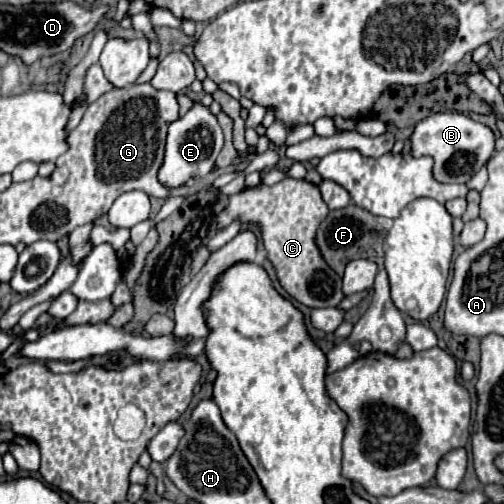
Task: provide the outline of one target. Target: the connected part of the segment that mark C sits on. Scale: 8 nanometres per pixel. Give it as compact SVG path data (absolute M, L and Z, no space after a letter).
M285 178L273 186L259 184L255 188L245 188L239 194L231 196L225 212L219 214L219 228L231 224L231 220L241 218L243 226L259 224L263 246L271 264L277 270L281 286L301 304L309 308L327 308L339 306L345 298L341 290L341 278L325 264L315 246L315 232L321 220L327 216L329 208L323 202L319 188L307 180Z

